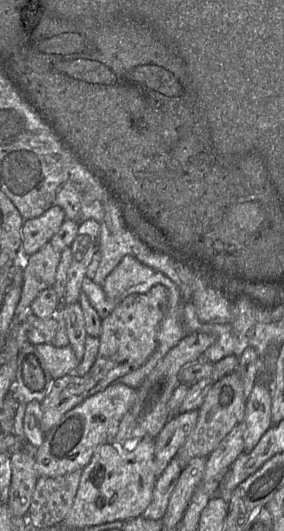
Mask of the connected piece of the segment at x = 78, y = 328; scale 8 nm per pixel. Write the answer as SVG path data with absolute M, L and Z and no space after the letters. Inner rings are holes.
M78 302L69 305L62 303L56 316L65 323L70 346L74 349L79 364L85 353L85 341L88 335L82 308Z

